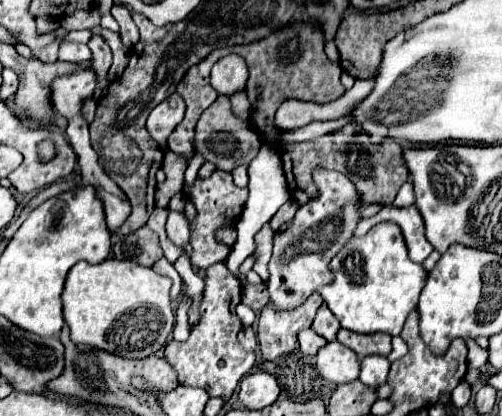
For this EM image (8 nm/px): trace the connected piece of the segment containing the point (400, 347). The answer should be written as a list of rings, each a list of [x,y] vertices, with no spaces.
[[[400,336],[392,338],[392,352],[390,352],[388,360],[390,360],[390,362],[394,362],[394,360],[402,358],[402,356],[406,354],[406,350],[408,350],[408,346],[406,346],[406,342],[404,342]]]

